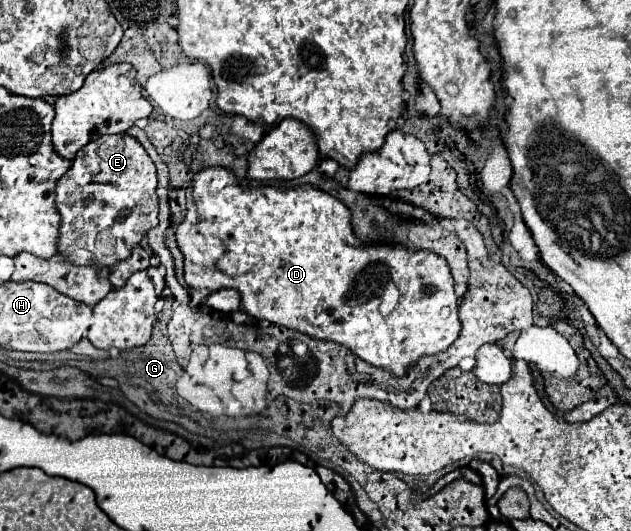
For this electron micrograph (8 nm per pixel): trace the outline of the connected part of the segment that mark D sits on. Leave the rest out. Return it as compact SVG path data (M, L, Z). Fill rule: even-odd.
M211 167L211 169L199 171L193 177L193 181L189 183L189 187L185 189L185 193L187 193L187 217L177 227L177 245L185 257L185 281L191 289L211 289L211 291L217 291L221 287L237 289L241 293L241 309L247 311L249 315L271 321L275 325L283 325L283 327L307 333L309 337L315 337L315 339L341 343L347 349L351 349L351 353L355 353L357 357L367 361L369 365L387 369L389 373L395 373L395 375L403 375L403 371L409 369L413 363L417 363L417 359L423 355L445 351L459 337L459 329L461 329L461 323L457 317L459 299L453 291L453 277L451 277L447 261L443 261L441 255L435 255L431 251L407 251L405 247L399 247L399 245L397 247L361 245L361 241L355 237L355 233L351 229L351 211L337 197L333 197L313 185L303 185L297 189L277 189L277 187L241 189L235 183L235 175L229 169L221 169L221 167ZM385 281L391 281L399 289L401 295L399 295L397 307L387 317L381 317L379 289L381 289L381 283L385 283Z

